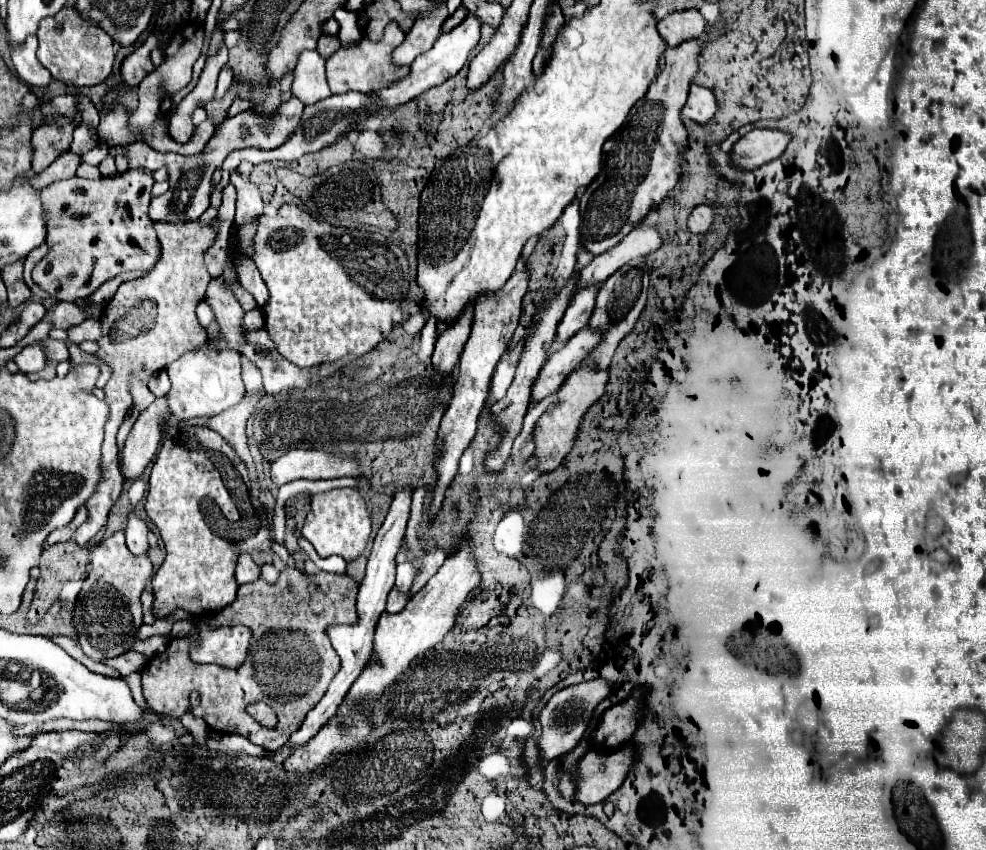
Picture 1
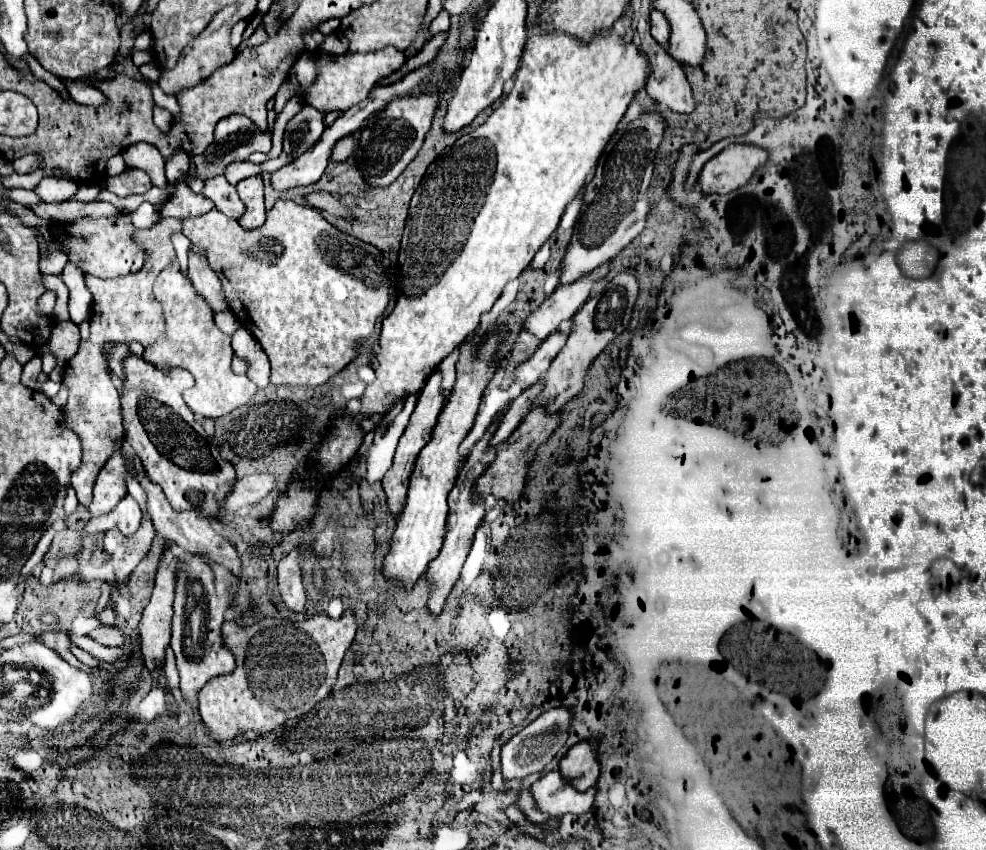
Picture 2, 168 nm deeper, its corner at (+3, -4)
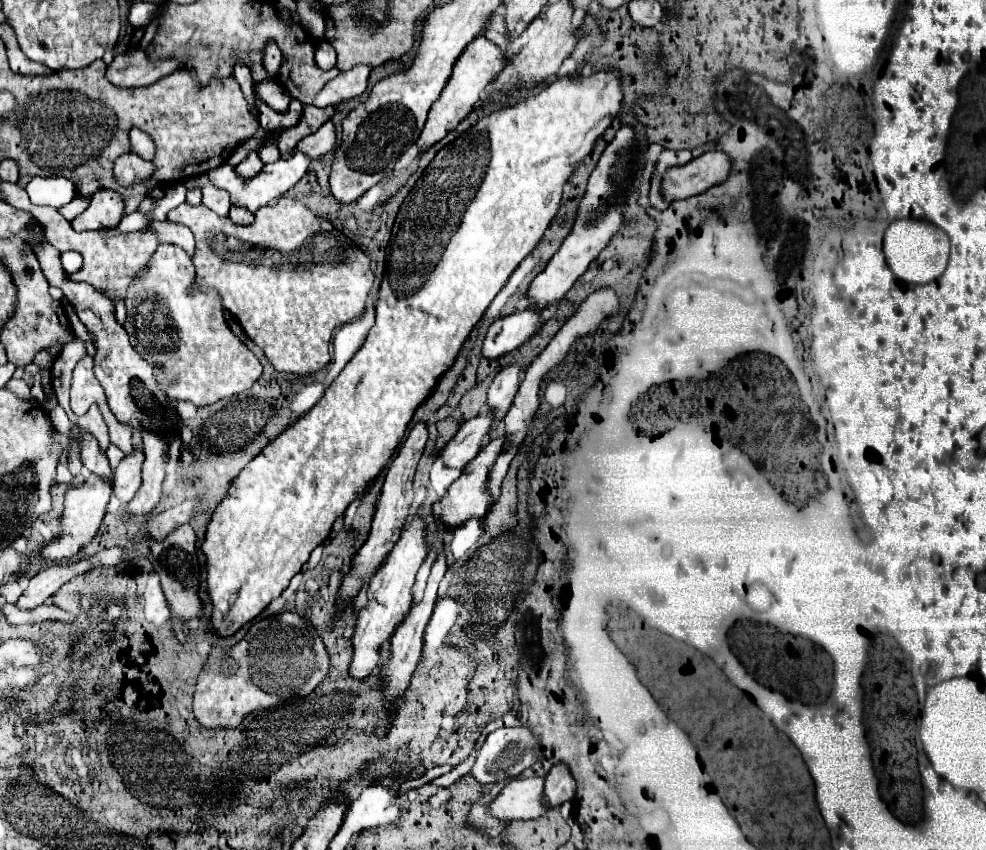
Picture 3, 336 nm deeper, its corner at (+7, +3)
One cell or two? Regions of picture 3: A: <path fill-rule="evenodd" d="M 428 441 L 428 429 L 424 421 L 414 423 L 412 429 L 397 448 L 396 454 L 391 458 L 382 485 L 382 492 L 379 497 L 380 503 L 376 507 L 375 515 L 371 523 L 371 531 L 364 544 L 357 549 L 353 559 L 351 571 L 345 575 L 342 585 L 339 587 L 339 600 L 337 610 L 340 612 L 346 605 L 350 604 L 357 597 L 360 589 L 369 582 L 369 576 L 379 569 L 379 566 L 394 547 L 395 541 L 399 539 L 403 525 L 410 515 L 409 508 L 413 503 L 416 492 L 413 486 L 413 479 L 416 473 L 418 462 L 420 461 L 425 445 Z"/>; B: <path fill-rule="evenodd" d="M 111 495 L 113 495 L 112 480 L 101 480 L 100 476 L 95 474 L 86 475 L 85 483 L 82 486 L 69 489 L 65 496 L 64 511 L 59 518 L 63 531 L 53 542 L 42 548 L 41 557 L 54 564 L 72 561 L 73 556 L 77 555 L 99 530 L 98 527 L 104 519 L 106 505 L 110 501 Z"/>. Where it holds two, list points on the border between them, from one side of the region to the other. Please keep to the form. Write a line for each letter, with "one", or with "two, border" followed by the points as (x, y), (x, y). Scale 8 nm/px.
A: one
B: one

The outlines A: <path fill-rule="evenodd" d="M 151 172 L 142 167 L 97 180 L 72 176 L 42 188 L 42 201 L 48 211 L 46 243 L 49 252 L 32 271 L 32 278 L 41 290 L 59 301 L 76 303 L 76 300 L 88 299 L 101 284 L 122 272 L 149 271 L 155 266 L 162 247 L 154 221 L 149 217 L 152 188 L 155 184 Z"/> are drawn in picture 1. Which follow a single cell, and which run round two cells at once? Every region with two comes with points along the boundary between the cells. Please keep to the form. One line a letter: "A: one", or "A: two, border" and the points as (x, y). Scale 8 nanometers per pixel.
A: one

